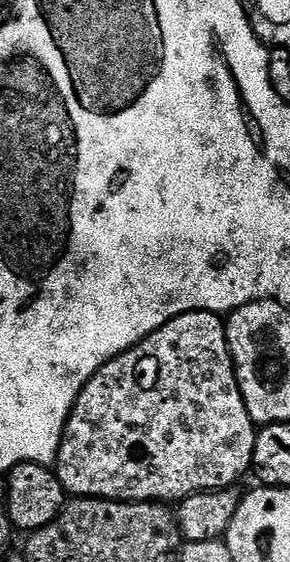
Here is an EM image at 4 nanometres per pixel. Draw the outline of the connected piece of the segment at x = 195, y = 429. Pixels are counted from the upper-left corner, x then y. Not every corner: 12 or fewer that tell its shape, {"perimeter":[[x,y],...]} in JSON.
{"perimeter":[[225,320],[107,362],[55,471],[73,498],[232,488],[258,429]]}

